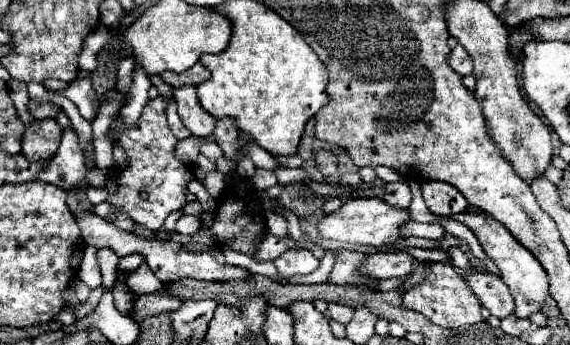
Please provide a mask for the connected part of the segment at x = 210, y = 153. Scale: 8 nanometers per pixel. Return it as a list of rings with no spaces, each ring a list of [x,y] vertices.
[[[204,140],[204,142],[200,144],[200,152],[202,152],[206,158],[210,158],[210,160],[218,160],[218,158],[222,156],[220,146],[218,146],[216,142],[210,142],[210,140]]]

